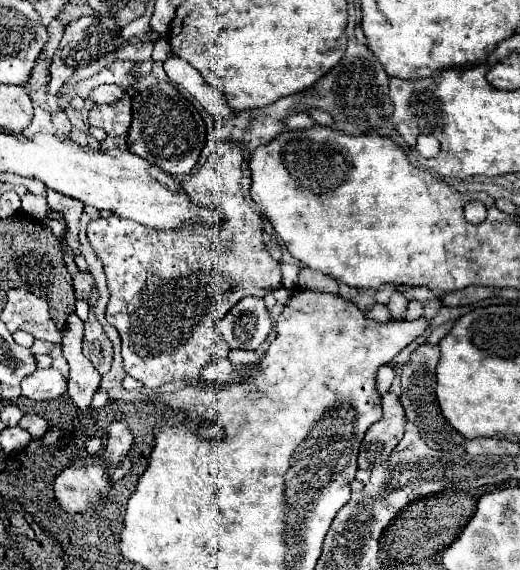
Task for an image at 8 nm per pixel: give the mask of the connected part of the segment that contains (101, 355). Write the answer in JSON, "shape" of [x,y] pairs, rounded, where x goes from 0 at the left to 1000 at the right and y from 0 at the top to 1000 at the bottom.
{"shape":[[[181,502],[177,509],[169,533],[171,533],[171,554],[163,563],[163,591],[160,591],[160,623],[179,637],[179,644],[202,658],[217,637],[217,612],[213,612],[213,598],[210,591],[202,588],[194,567],[187,563],[181,553],[181,540],[190,523],[188,507]]]}

